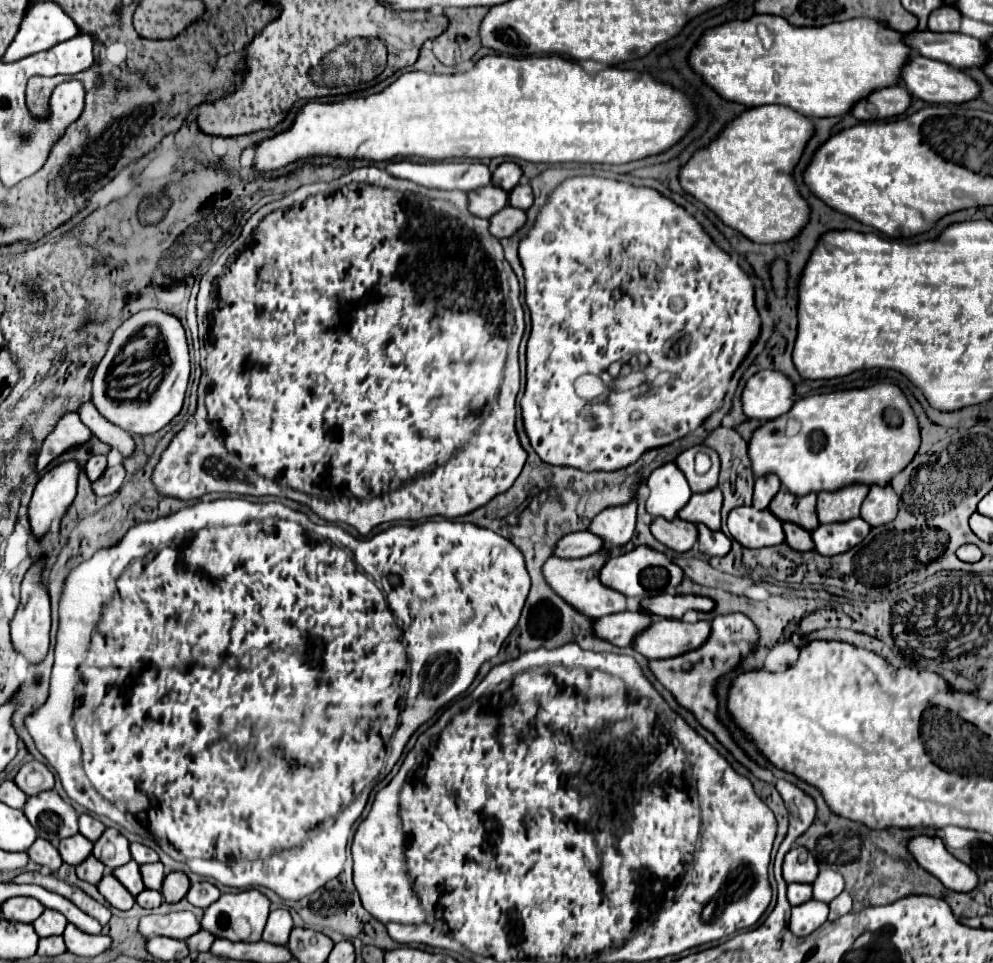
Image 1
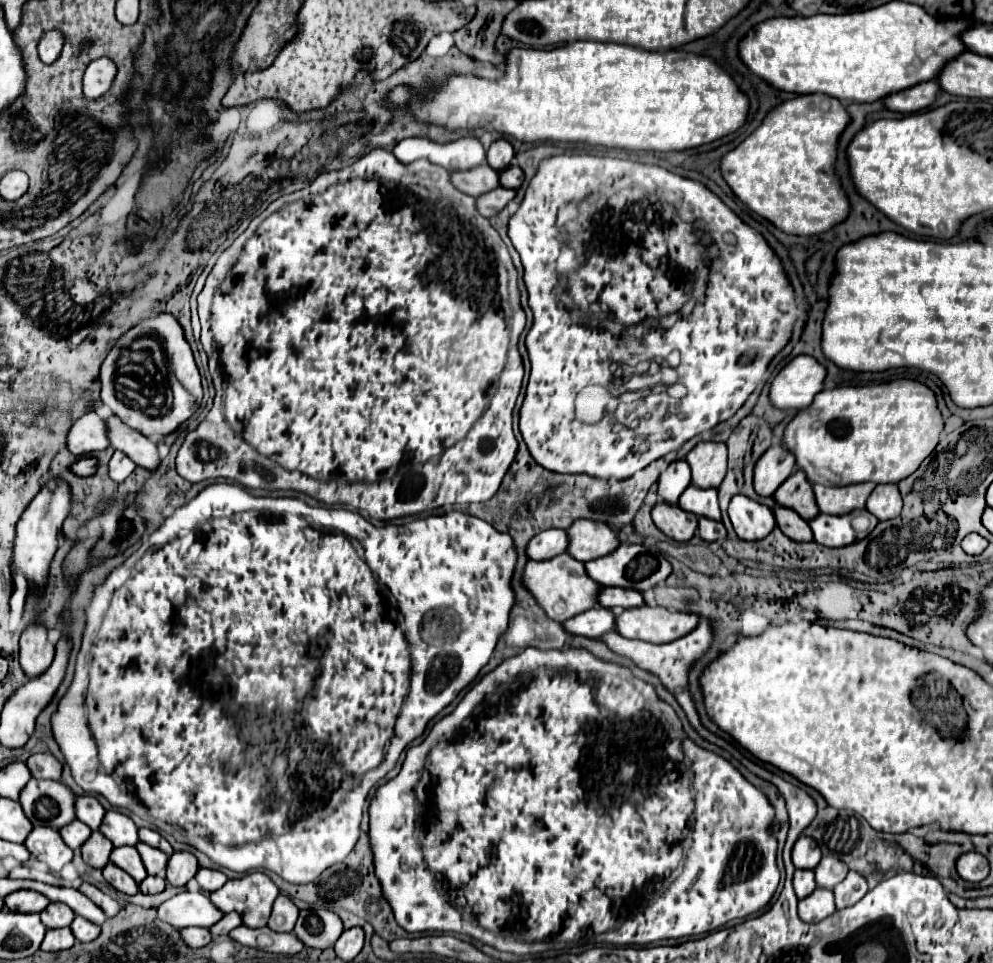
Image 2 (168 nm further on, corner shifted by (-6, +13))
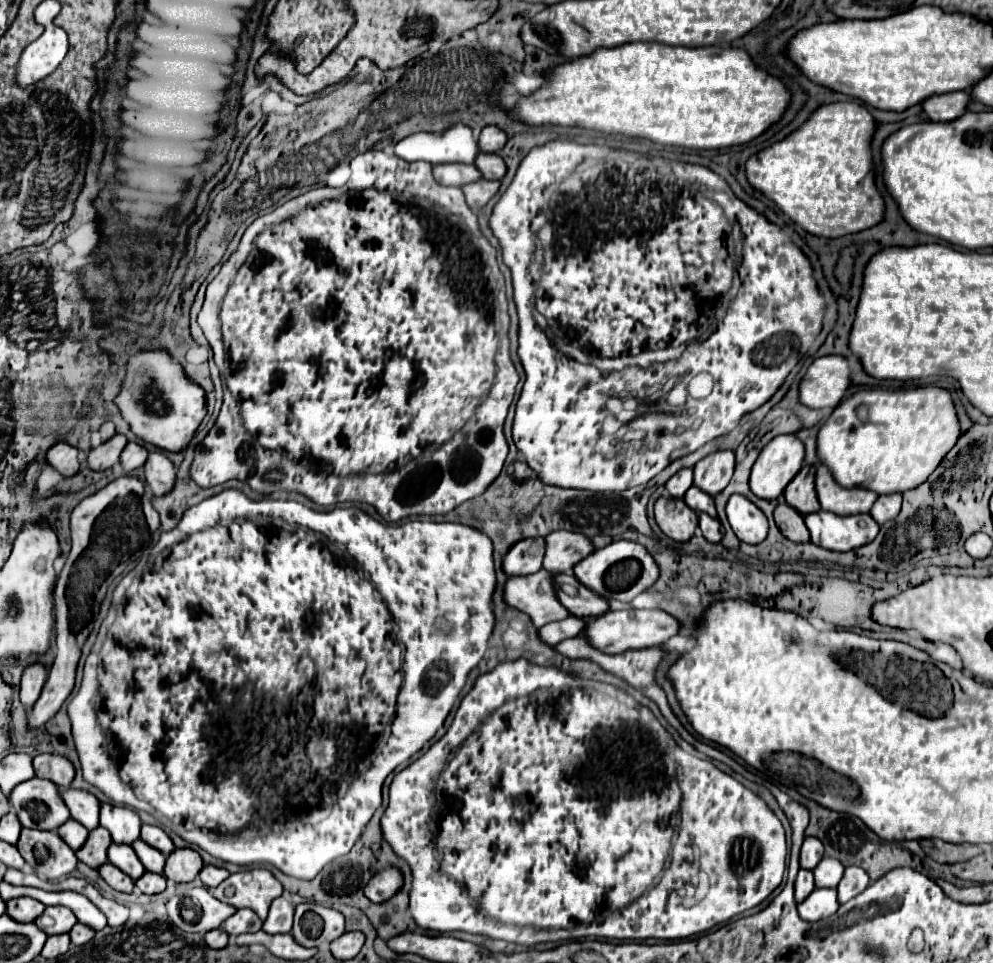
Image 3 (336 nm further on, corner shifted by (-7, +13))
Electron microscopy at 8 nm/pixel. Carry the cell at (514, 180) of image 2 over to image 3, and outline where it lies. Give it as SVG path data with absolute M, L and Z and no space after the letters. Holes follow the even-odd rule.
M478 153L474 165L478 167L478 171L482 173L484 179L502 179L506 173L506 165L502 161L500 155L496 153Z

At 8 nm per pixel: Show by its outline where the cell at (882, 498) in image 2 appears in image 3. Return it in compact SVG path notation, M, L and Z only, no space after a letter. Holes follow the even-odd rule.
M892 493L892 495L880 495L878 501L874 503L874 507L870 509L870 515L876 519L878 525L884 525L886 521L894 519L900 511L902 505L902 495L900 493Z

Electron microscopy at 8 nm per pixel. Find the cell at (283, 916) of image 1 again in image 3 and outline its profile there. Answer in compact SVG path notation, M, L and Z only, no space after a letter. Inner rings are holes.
M278 897L270 905L270 913L264 921L264 931L270 935L276 933L290 933L292 929L292 917L294 917L294 905L286 897Z

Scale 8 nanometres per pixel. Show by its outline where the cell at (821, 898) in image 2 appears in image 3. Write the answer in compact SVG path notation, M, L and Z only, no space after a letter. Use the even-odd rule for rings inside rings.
M814 889L812 895L798 905L798 913L804 921L820 921L834 915L838 907L836 889Z

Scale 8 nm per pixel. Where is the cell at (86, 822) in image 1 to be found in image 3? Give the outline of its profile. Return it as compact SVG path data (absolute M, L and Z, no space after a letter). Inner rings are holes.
M66 789L62 791L62 799L66 807L70 809L72 819L82 823L86 829L98 827L98 813L100 813L100 801L82 789Z

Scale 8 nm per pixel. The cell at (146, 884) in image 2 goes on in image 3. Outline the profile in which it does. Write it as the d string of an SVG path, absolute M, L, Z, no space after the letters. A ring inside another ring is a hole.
M144 873L138 881L136 887L146 893L146 895L154 895L154 893L162 893L166 889L166 877L158 875L158 873Z

